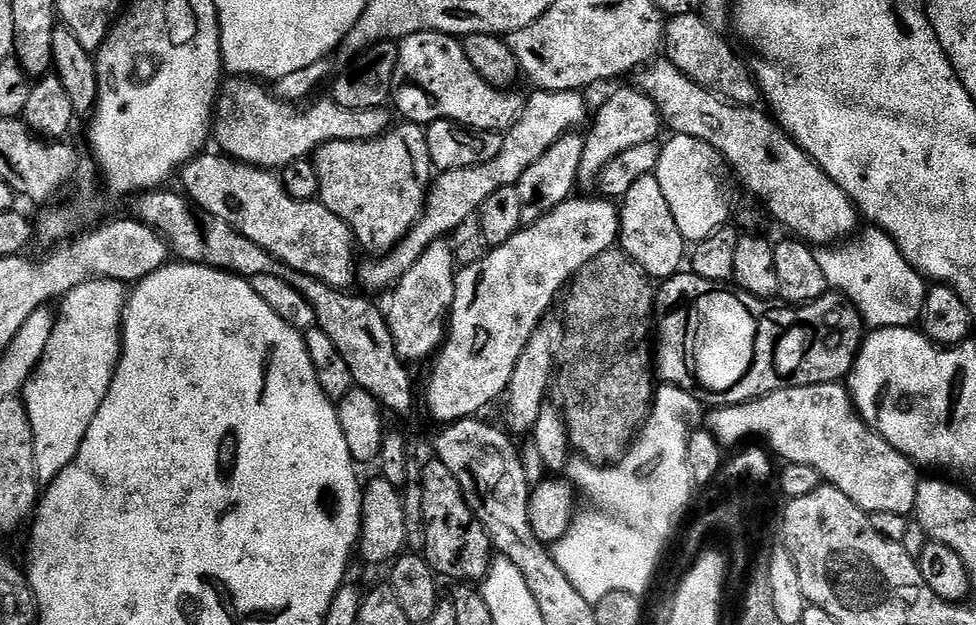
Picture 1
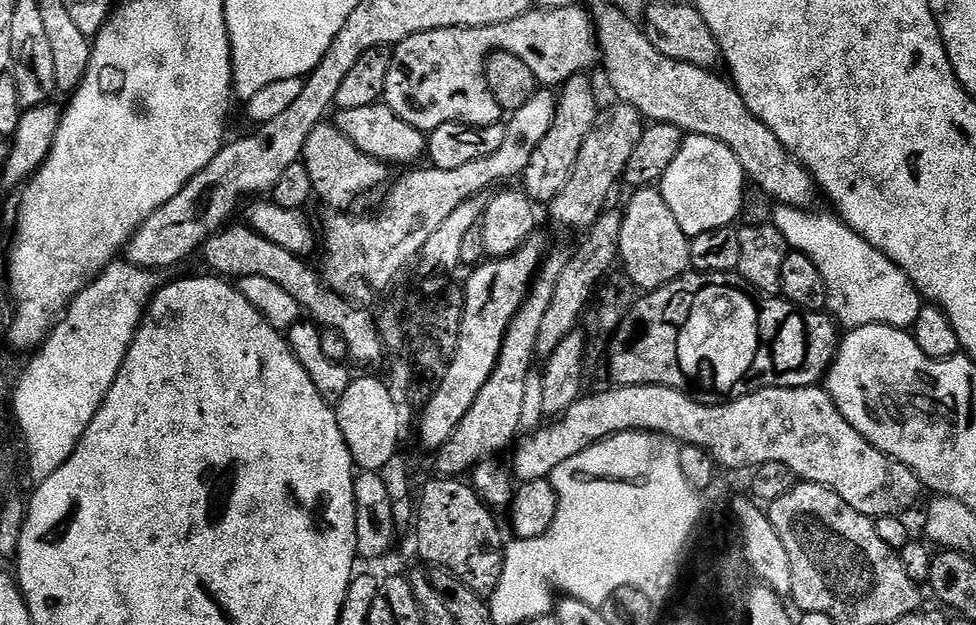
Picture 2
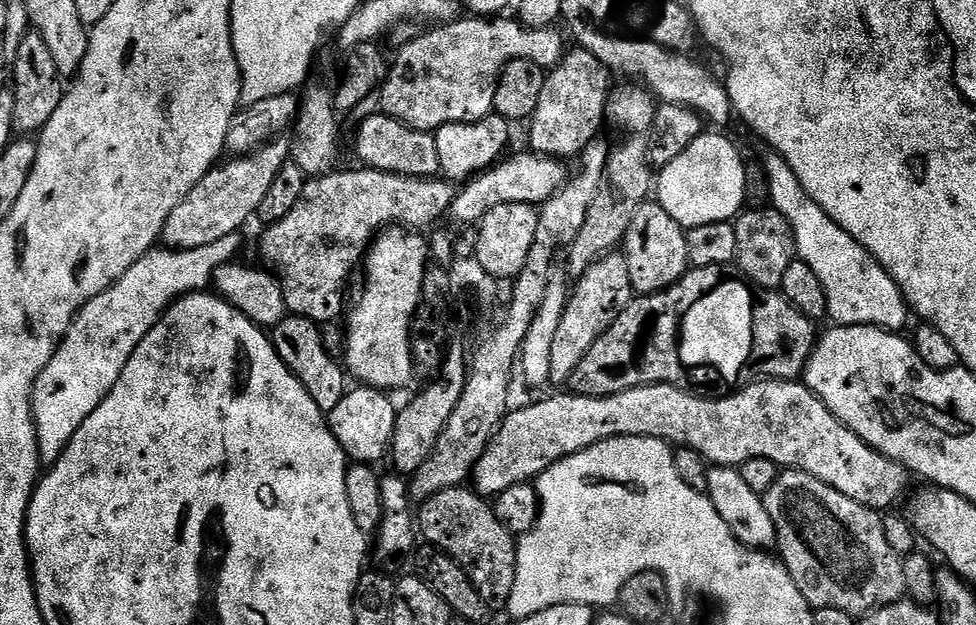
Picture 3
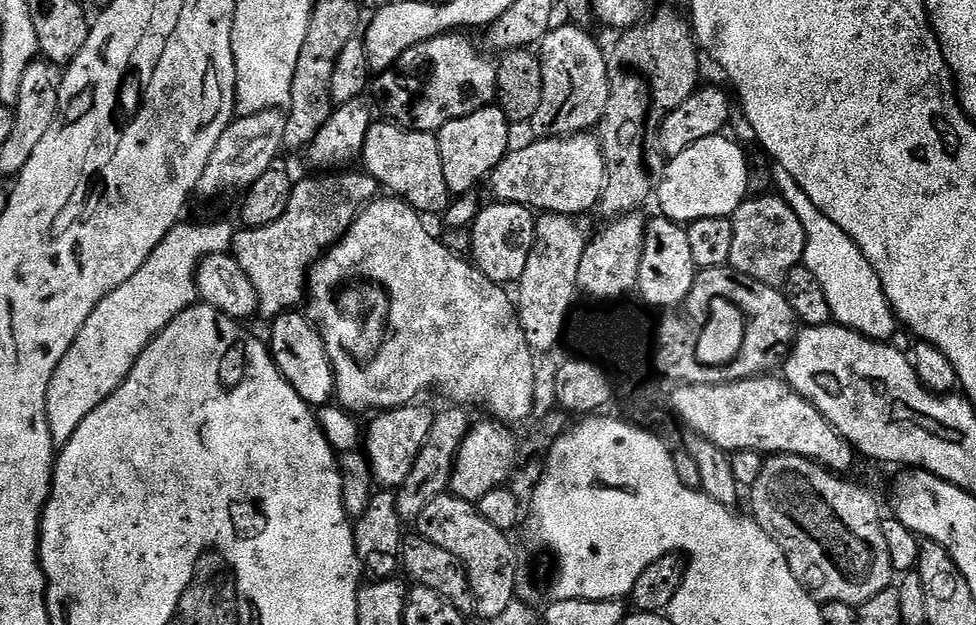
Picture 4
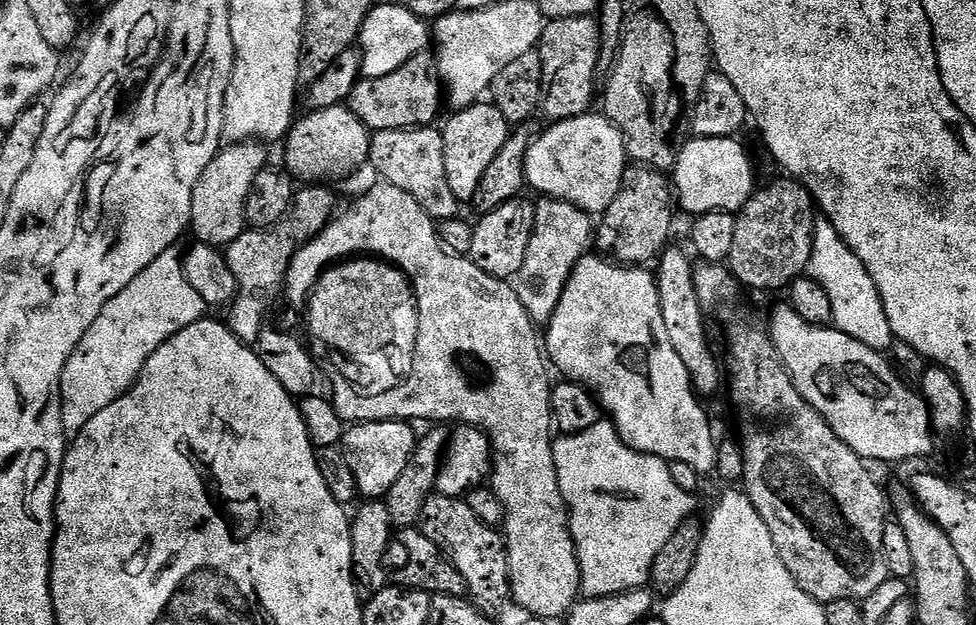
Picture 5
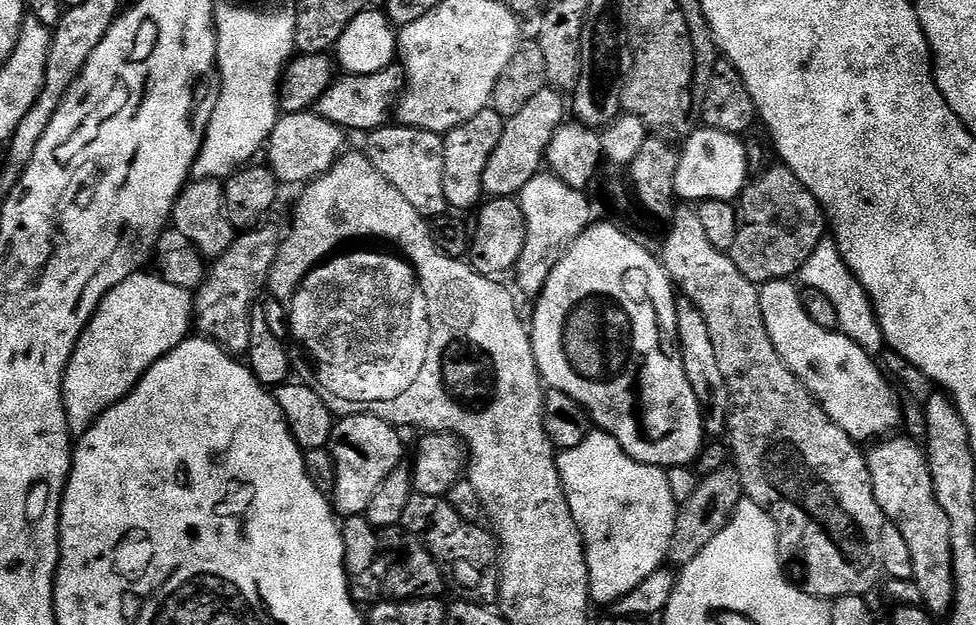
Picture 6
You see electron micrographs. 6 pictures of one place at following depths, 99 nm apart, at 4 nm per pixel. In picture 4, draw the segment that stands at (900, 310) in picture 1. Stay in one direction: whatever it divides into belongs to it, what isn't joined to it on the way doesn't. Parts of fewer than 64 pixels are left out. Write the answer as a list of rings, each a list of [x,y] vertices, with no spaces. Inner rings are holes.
[[[776,166],[773,167],[772,180],[776,183],[775,191],[798,214],[798,218],[803,221],[813,216],[816,220],[808,220],[806,227],[806,250],[804,251],[803,267],[809,268],[822,282],[822,290],[826,290],[826,302],[830,302],[832,320],[839,324],[841,328],[848,328],[851,332],[862,334],[868,340],[877,342],[888,342],[893,338],[898,321],[895,312],[892,311],[890,302],[882,290],[882,282],[878,274],[874,274],[874,266],[866,262],[862,250],[858,250],[856,243],[834,222],[820,216],[818,206],[806,198],[806,190],[790,178],[790,170]]]

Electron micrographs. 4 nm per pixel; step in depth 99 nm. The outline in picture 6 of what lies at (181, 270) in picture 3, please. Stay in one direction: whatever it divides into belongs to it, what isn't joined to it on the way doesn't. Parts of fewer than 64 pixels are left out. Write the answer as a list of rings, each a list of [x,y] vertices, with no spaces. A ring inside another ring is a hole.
[[[129,282],[127,284],[119,284],[114,286],[114,290],[110,290],[102,298],[102,302],[96,307],[96,312],[92,315],[92,321],[84,327],[84,332],[80,335],[80,340],[76,344],[74,354],[70,358],[70,362],[64,371],[64,413],[66,414],[66,422],[68,423],[69,433],[73,437],[79,438],[83,436],[84,431],[91,426],[102,413],[110,406],[114,406],[119,400],[124,399],[132,392],[132,387],[146,374],[146,370],[150,370],[150,366],[154,366],[154,362],[161,360],[166,354],[170,354],[170,350],[174,350],[182,343],[183,340],[189,339],[191,329],[194,324],[194,296],[189,289],[179,288],[173,284],[165,284],[157,282],[157,284],[136,284],[137,282]]]

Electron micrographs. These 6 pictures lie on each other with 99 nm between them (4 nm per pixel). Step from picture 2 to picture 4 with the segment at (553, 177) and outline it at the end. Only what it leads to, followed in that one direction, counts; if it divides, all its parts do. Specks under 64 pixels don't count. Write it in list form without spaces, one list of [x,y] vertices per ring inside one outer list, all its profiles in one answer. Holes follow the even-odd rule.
[[[567,22],[559,28],[553,27],[548,35],[538,45],[538,55],[542,66],[542,106],[530,121],[532,136],[537,140],[560,140],[563,136],[579,136],[593,131],[604,117],[604,107],[608,101],[610,84],[607,84],[610,75],[607,59],[602,55],[592,53],[592,40],[583,32],[583,27]]]

